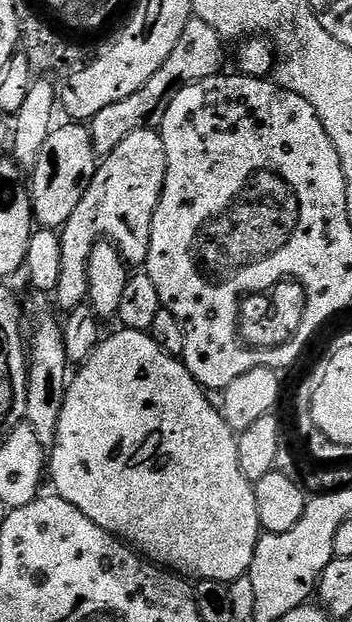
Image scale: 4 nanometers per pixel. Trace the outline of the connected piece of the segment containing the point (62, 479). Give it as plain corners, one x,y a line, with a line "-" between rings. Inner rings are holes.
147,273
129,274
126,290
122,293
122,305
119,306
116,319
124,327
132,331
116,331
113,335
105,334
100,344
90,353
85,363
75,368
68,384
66,401
62,405
62,417
58,417
58,433
56,443
50,449
50,483
54,486
55,494
61,495
74,509
86,513
94,525
106,529
117,539
135,549
143,558
181,576
193,575
193,580
209,579
219,583
230,584
238,577
248,574
254,561
254,549
258,545
262,528
258,521
258,505
253,484
242,473
238,465
237,436
228,428
228,422
218,409
207,401
205,390
199,381
191,375
183,362
177,356
166,353
151,337
154,317
162,310
158,289
154,289
154,281
150,281

